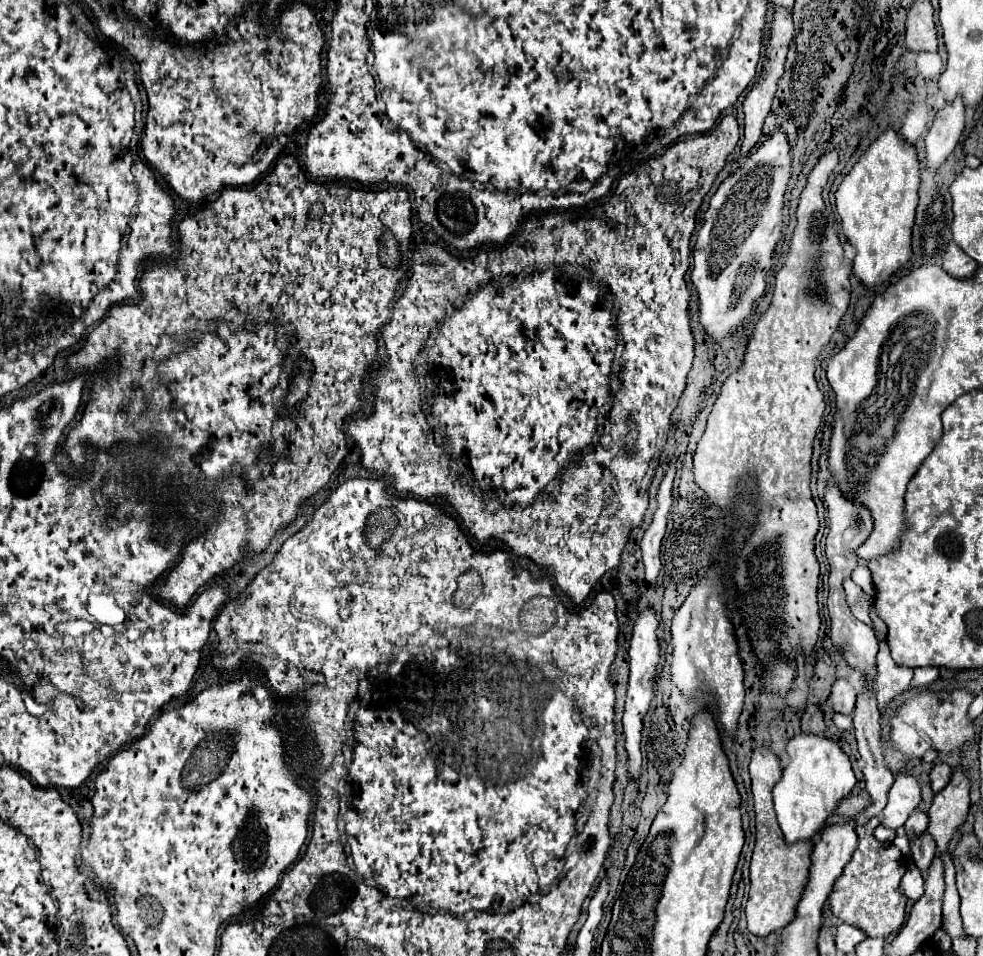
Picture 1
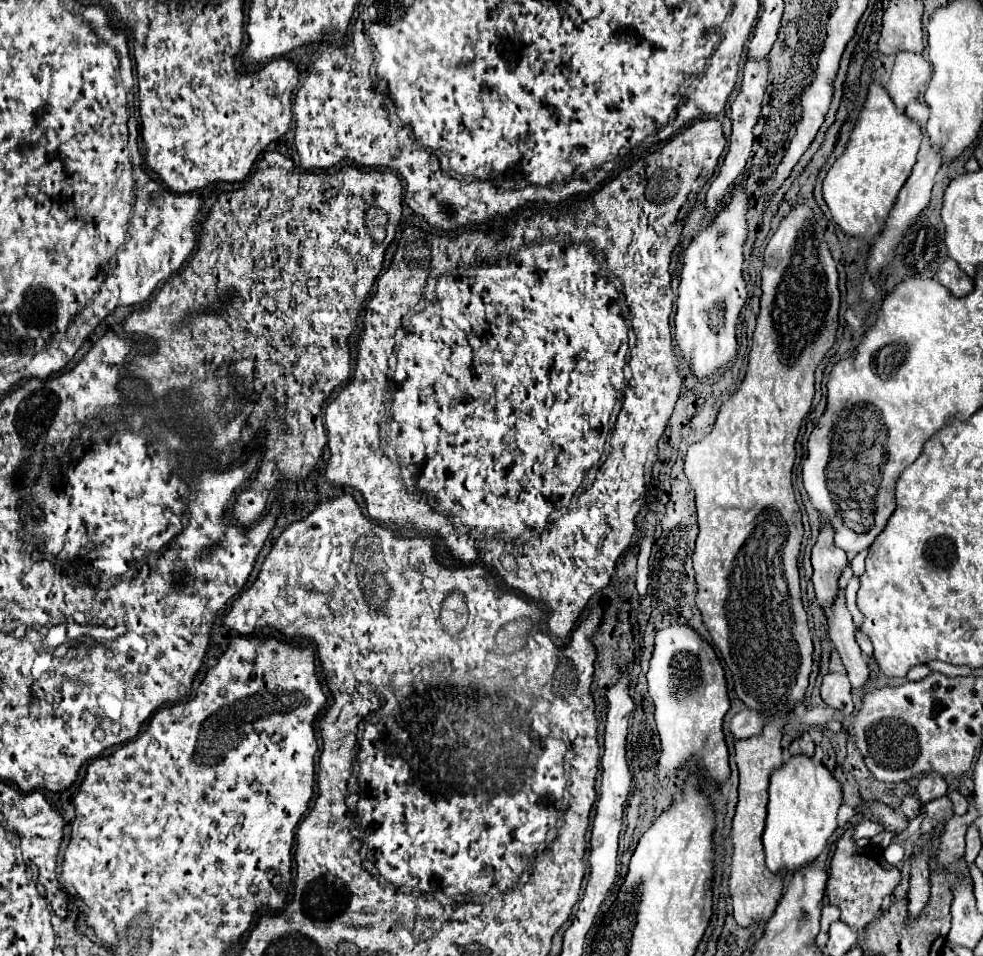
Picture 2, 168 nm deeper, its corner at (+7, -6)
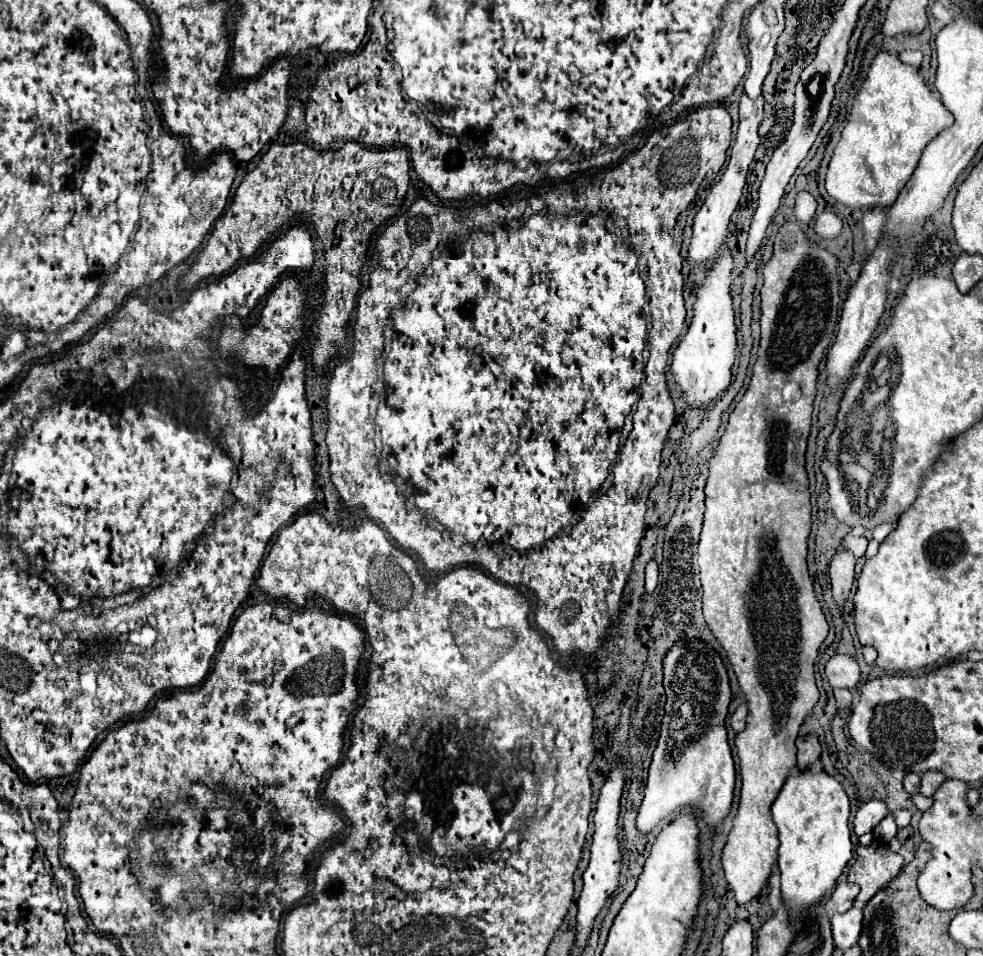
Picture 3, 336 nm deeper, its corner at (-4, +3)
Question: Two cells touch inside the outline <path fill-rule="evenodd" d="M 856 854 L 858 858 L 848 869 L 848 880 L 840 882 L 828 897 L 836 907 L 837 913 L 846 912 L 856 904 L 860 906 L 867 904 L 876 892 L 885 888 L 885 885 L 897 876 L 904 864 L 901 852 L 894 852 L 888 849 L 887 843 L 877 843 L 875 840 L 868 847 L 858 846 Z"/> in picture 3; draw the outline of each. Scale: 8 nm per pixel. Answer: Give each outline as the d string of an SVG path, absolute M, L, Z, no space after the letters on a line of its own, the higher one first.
M874 840L868 847L858 846L856 861L848 869L848 882L860 887L855 898L856 904L863 906L885 885L894 879L903 867L902 853L888 849L887 843Z
M848 881L840 882L828 898L836 907L837 913L843 913L856 906L855 898L859 891L860 887L857 884Z

